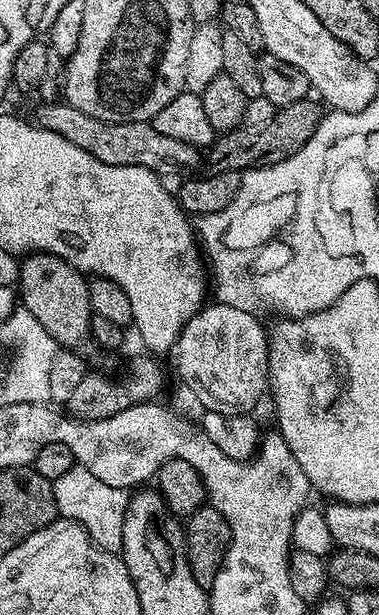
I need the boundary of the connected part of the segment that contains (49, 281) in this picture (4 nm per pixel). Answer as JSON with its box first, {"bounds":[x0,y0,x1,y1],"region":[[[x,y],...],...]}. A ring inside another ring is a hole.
{"bounds":[17,253,90,347],"region":[[[31,253],[21,258],[22,266],[17,288],[20,290],[21,308],[36,315],[36,323],[52,335],[62,347],[82,347],[90,335],[90,301],[88,281],[64,259],[51,253]]]}

